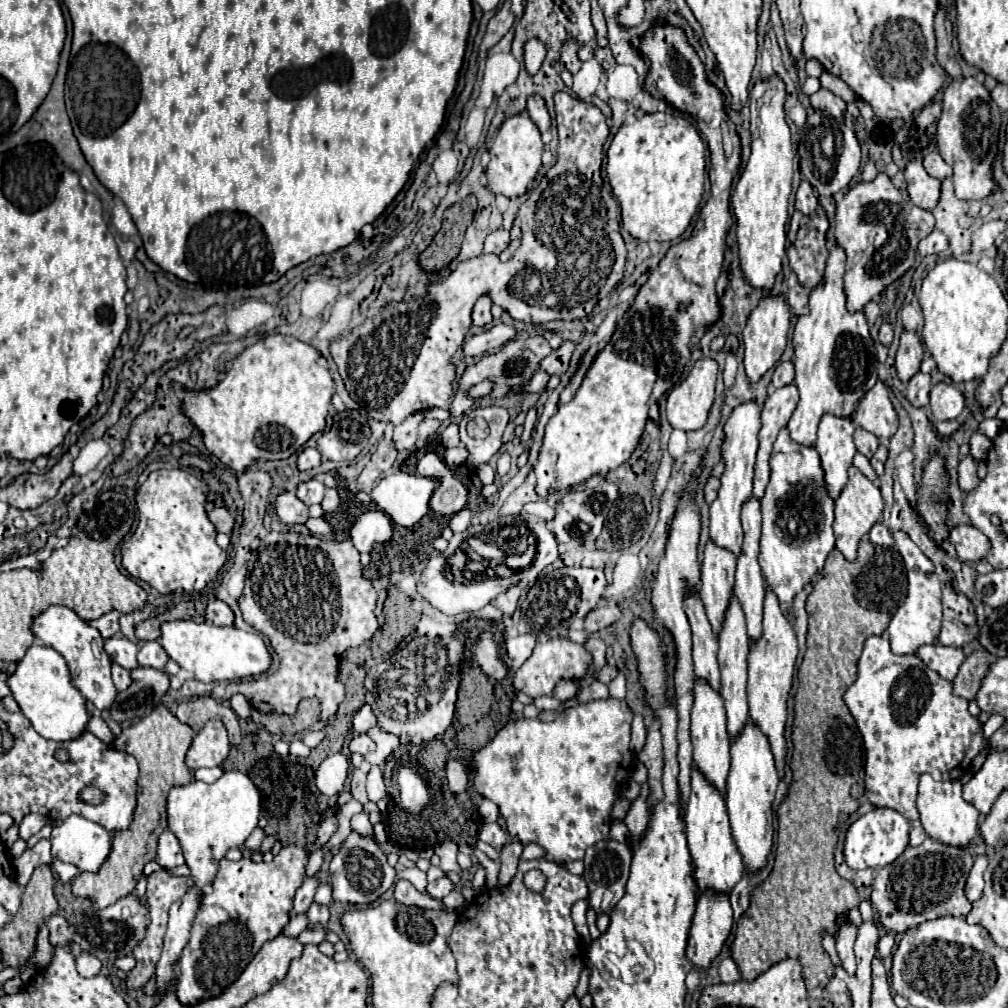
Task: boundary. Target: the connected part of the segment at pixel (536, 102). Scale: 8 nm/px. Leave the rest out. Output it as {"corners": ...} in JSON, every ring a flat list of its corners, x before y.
{"corners":[[530,95,528,97,526,111,528,111,530,119,536,123,536,127,540,131,548,131,550,129,550,115,548,115,548,109,546,109,544,99,540,95]]}

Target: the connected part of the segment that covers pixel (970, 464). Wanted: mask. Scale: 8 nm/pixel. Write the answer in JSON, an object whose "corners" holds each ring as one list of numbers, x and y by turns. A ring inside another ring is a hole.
{"corners":[[966,455,958,461,958,485,962,491,972,491,978,485,978,475,976,475,976,460,972,455]]}

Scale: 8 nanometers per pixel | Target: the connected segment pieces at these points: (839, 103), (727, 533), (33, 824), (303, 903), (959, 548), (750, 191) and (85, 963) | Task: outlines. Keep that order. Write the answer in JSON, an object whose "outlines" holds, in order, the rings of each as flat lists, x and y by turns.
{"outlines":[[[820,89,820,91,812,93,810,95,810,105,816,111,822,111,822,113,832,115,832,117,840,117,846,111,846,103,828,89]],[[752,401,740,403,734,407,732,415,724,423,724,439,720,445,722,461,724,461,724,473,720,475,720,489,718,497,710,505,710,537,724,545,726,549,732,549,734,555,740,555,742,545,742,525,740,525,740,509,748,497,752,497,752,475,754,475,754,459,758,449,758,431,762,427,760,423,762,405]],[[28,813,20,823,18,823,18,829,20,829,20,837,22,839,30,839,34,833,38,833,42,827,46,825,46,817,44,815,38,815,38,813]],[[308,877,304,879,304,883,300,885,300,889,296,891,296,897,294,897,294,907,290,911,290,917,296,917,300,913,306,913,312,899,314,899,314,891,318,887,318,881,314,877]],[[956,525,954,529,950,529,948,541,954,545,960,561,980,561,988,549,990,549,990,541,988,537,976,529,974,525]],[[780,75,760,79,750,91,752,113,752,153,734,187,732,209,738,223,738,249,744,277,750,285,770,289,774,277,782,269,782,257,786,251,786,221,788,221,788,197,792,193,792,143,790,127,784,115,786,85]],[[82,953,82,955,76,959,76,965,78,965,78,973,80,973,82,977,94,977,94,975,100,973,100,967,102,967,100,959,92,957,90,953]]]}

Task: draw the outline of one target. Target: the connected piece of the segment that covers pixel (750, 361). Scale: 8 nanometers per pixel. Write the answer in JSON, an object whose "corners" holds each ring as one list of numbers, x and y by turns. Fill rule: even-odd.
{"corners":[[766,295,766,297,762,297,760,303,750,313,748,323,742,331,744,365,746,365,746,373,752,381,758,381,770,367,774,367,780,361,780,355,784,353,784,347,786,347,786,341,788,341,788,329,790,329,790,307,788,307,788,301,786,301,786,295]]}

